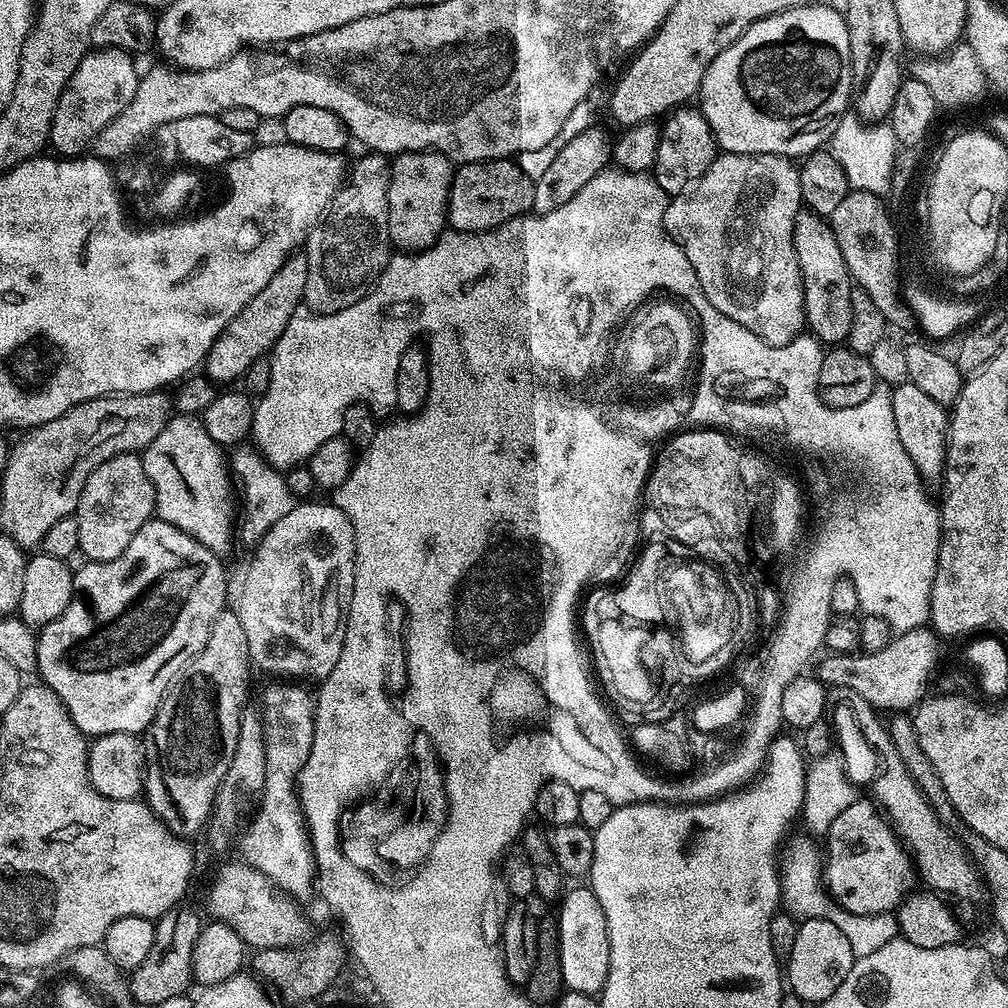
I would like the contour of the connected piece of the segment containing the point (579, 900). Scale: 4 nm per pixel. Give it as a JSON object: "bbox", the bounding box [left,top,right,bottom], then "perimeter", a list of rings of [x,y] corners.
{"bbox":[559,887,610,996],"perimeter":[[[569,887],[559,901],[560,916],[560,961],[565,989],[569,992],[585,992],[587,996],[596,996],[603,992],[608,981],[610,966],[610,942],[604,912],[598,906],[598,898],[591,887]]]}

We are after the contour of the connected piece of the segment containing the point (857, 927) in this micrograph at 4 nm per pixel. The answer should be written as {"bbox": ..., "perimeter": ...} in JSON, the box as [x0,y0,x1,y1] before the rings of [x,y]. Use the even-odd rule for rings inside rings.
{"bbox":[778,835,900,957],"perimeter":[[[805,835],[794,837],[788,845],[785,843],[778,856],[780,898],[783,907],[801,921],[829,920],[834,922],[834,926],[838,926],[838,930],[842,930],[842,934],[846,934],[846,938],[850,942],[850,950],[854,950],[856,957],[874,954],[874,950],[886,946],[886,942],[897,939],[900,936],[900,924],[895,915],[887,912],[877,916],[852,914],[836,903],[827,887],[822,883],[821,849],[820,852],[816,849],[814,842],[816,840],[811,835]]]}

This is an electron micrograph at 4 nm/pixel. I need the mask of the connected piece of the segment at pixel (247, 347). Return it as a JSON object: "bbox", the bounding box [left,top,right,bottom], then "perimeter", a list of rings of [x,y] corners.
{"bbox":[202,254,307,386],"perimeter":[[[303,254],[289,256],[282,270],[278,270],[278,274],[274,274],[274,278],[270,278],[270,282],[266,282],[266,286],[262,286],[262,290],[254,294],[252,301],[228,323],[224,333],[214,342],[214,346],[210,346],[202,365],[209,381],[220,386],[231,385],[228,384],[231,380],[239,381],[244,372],[250,370],[250,362],[271,353],[282,330],[286,330],[286,322],[290,322],[292,315],[301,307],[307,265]]]}

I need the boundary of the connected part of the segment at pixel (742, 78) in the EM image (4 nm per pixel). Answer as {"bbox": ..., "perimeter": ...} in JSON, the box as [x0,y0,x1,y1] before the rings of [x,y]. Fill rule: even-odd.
{"bbox":[698,2,854,158],"perimeter":[[[810,2],[801,8],[787,8],[784,12],[776,12],[772,16],[755,20],[731,46],[722,50],[722,54],[718,54],[718,58],[714,58],[714,62],[710,62],[704,80],[700,84],[698,107],[703,112],[706,122],[710,122],[712,132],[716,135],[717,145],[724,152],[737,152],[747,156],[770,154],[771,156],[803,158],[811,152],[823,149],[831,141],[838,122],[849,111],[853,96],[854,77],[852,74],[852,55],[850,54],[850,34],[848,33],[848,23],[844,20],[844,12],[841,9],[831,8],[828,4]]]}

